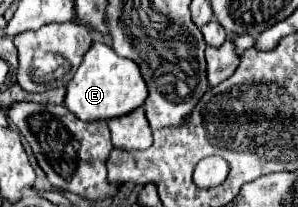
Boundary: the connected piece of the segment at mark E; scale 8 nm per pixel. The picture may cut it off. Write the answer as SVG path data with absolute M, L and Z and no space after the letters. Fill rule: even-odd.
M94 41L88 53L84 55L82 65L66 87L64 105L82 121L98 121L126 115L140 107L148 97L146 83L140 75L140 69L134 61L118 57L114 49L106 43Z

